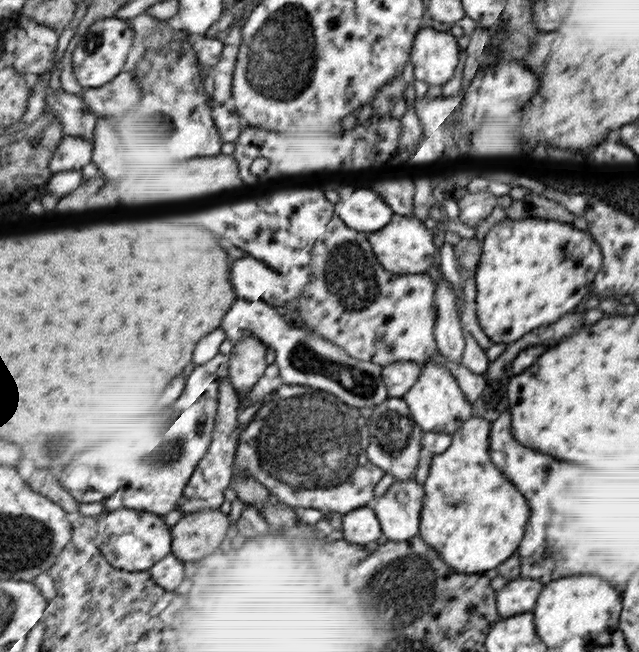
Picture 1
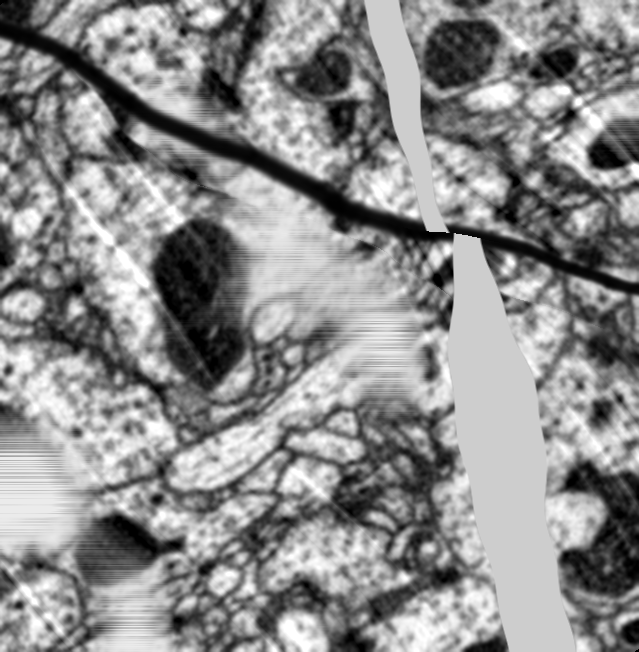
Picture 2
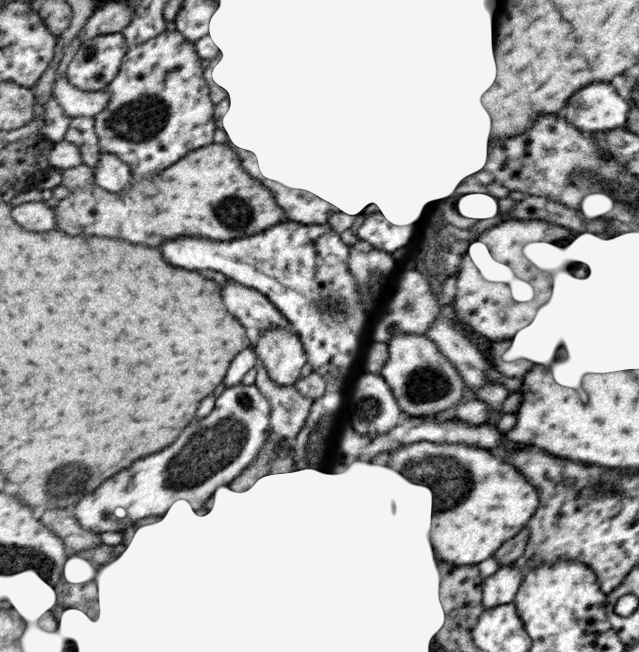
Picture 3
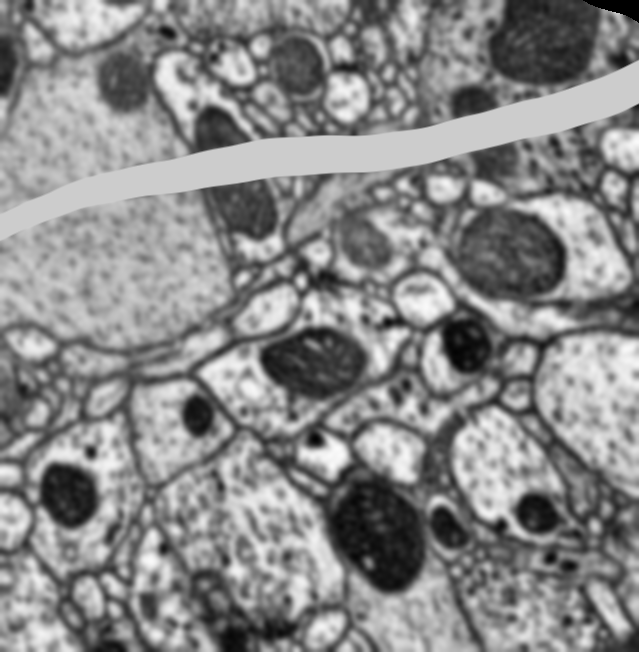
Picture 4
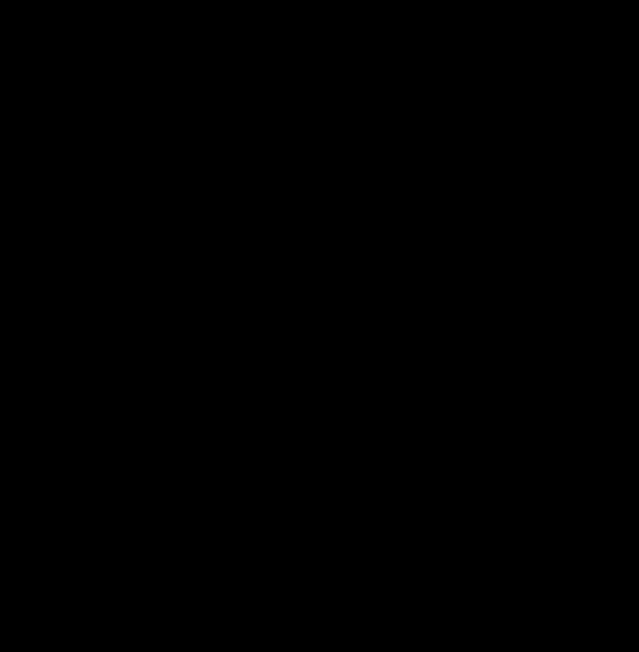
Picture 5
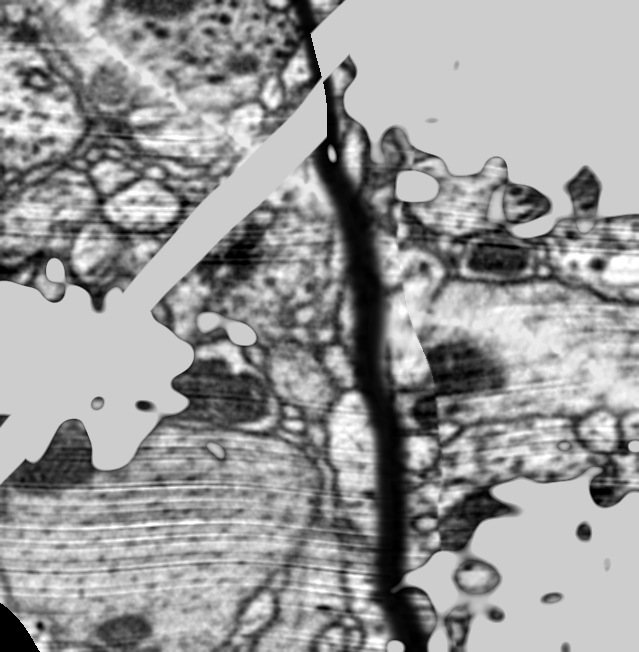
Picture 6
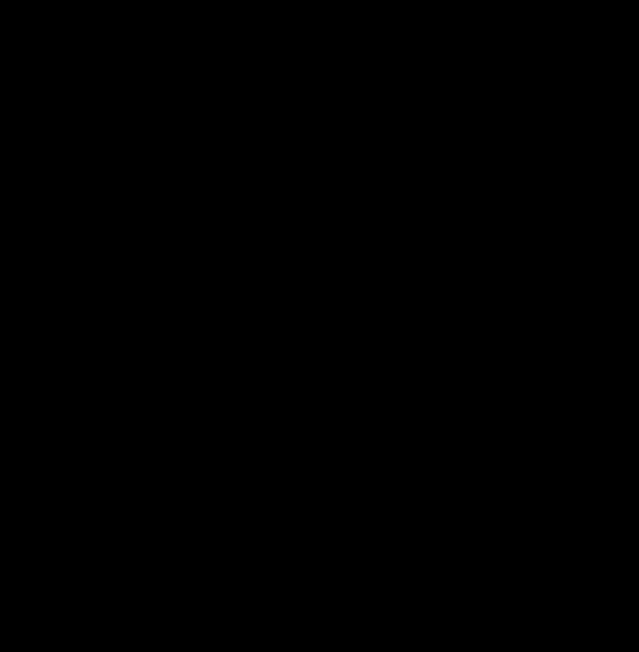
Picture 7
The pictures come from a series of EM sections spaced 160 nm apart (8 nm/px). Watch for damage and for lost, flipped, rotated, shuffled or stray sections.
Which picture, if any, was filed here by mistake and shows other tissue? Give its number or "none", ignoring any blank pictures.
2

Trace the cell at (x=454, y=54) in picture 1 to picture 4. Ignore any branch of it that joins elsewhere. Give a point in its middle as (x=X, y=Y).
(x=326, y=626)

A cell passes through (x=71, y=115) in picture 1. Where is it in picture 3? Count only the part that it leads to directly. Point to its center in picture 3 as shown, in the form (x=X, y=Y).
(x=80, y=131)

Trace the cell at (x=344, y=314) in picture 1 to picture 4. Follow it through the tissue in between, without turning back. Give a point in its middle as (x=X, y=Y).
(x=405, y=398)

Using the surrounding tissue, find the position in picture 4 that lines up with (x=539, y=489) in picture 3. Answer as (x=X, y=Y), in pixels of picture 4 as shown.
(x=608, y=283)

